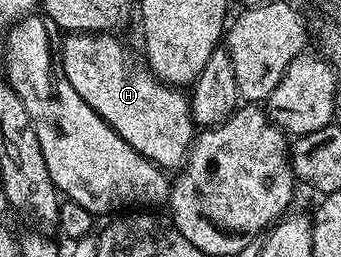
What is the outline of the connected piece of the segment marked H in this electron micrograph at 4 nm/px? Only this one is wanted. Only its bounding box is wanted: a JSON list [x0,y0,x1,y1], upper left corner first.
[60,33,196,172]

